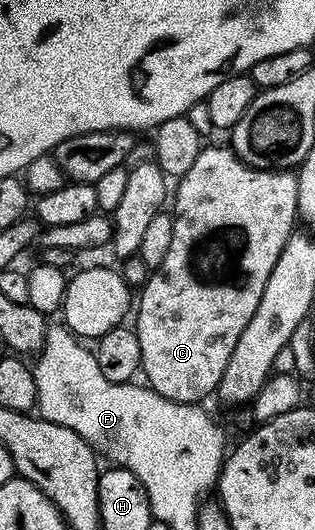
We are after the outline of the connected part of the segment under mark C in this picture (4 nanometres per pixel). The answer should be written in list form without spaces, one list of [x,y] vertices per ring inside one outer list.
[[[230,146],[225,148],[203,147],[200,158],[177,181],[178,193],[172,196],[172,215],[174,225],[172,226],[172,243],[168,250],[168,255],[164,257],[164,262],[160,262],[158,268],[149,273],[149,279],[140,288],[142,297],[137,297],[136,312],[138,308],[138,324],[136,331],[140,342],[140,354],[142,355],[141,375],[146,375],[145,383],[156,394],[168,398],[172,402],[181,404],[198,404],[205,396],[213,397],[218,391],[218,383],[221,382],[221,375],[224,368],[228,365],[228,360],[232,355],[232,350],[236,347],[236,342],[240,339],[240,334],[251,321],[256,313],[256,308],[260,303],[261,294],[264,293],[264,286],[267,285],[268,276],[272,268],[276,265],[276,260],[284,250],[285,243],[291,232],[295,231],[296,221],[298,220],[298,178],[293,171],[273,171],[269,168],[253,168],[245,164]]]

